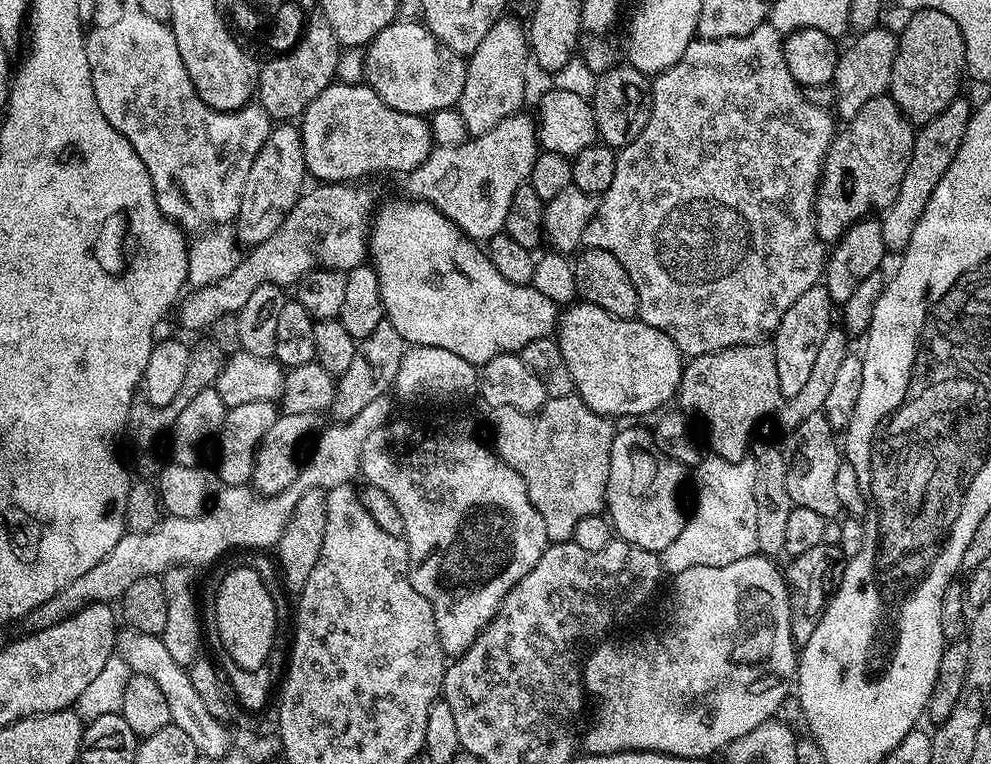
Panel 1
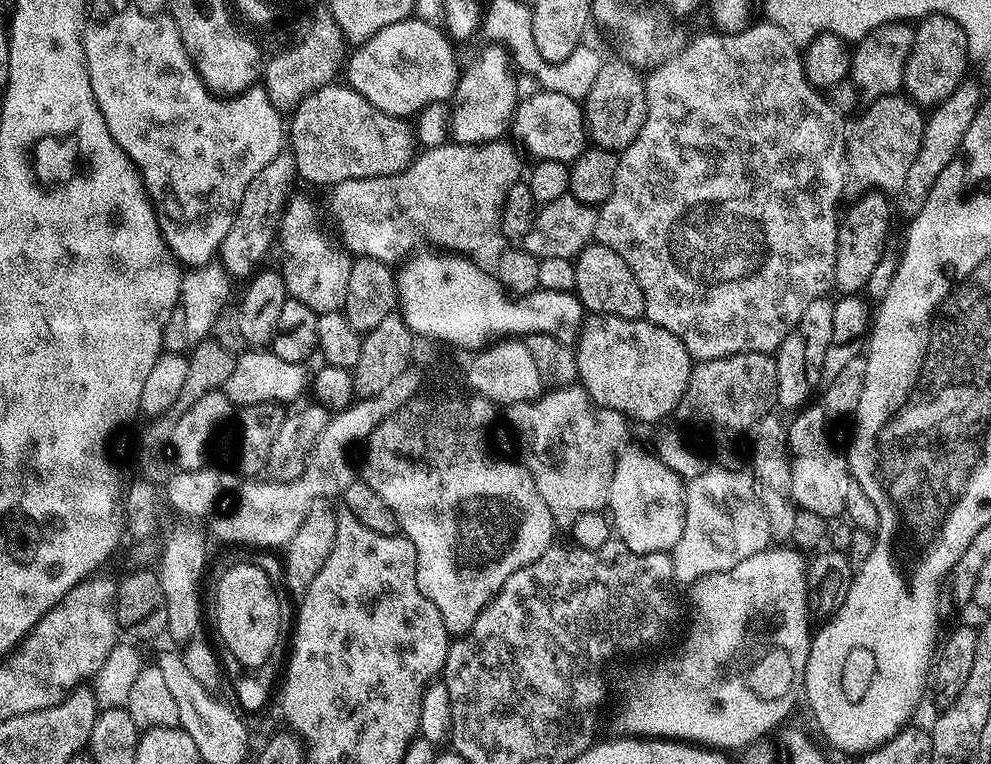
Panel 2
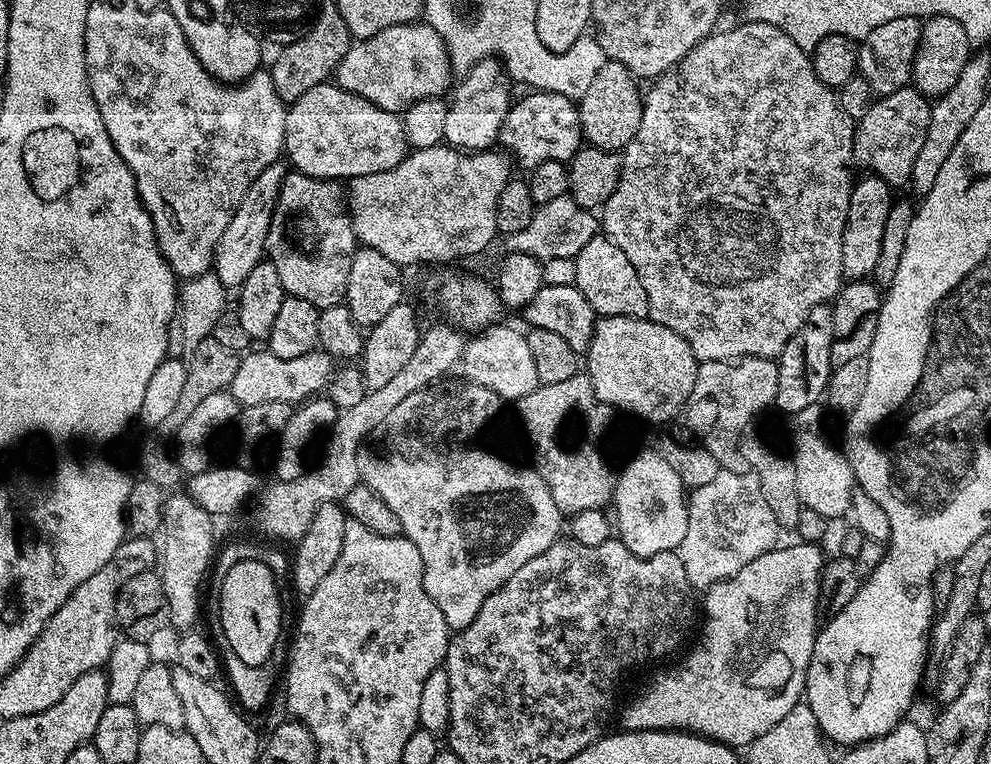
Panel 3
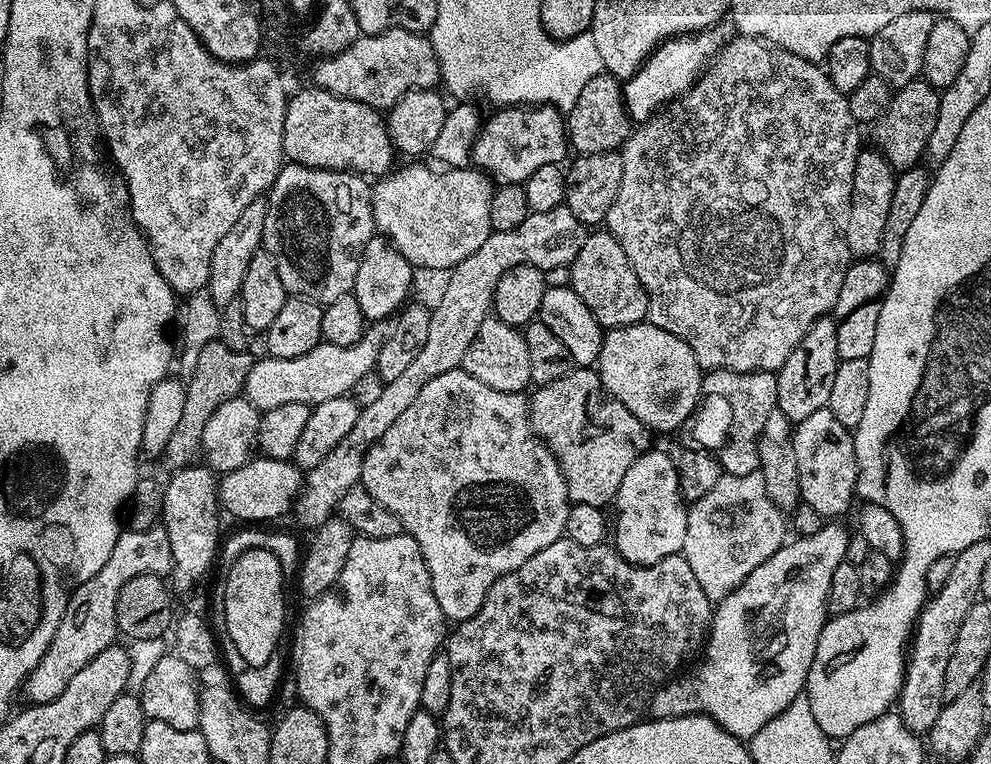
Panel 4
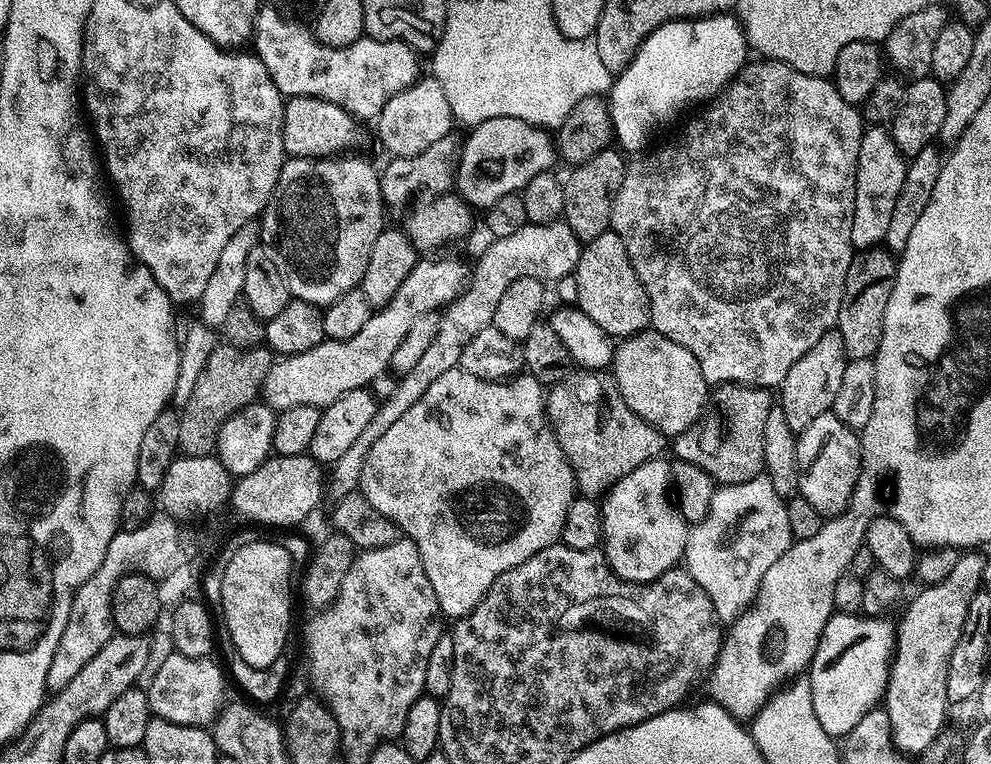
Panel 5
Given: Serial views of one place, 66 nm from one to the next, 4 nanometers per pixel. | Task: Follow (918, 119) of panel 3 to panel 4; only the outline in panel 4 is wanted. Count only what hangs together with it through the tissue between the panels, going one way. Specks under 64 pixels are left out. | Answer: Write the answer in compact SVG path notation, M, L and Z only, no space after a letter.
M922 78L911 80L906 86L895 89L892 101L880 115L874 125L876 131L875 147L896 170L915 168L924 160L926 142L934 131L934 122L938 122L940 92L932 88Z

